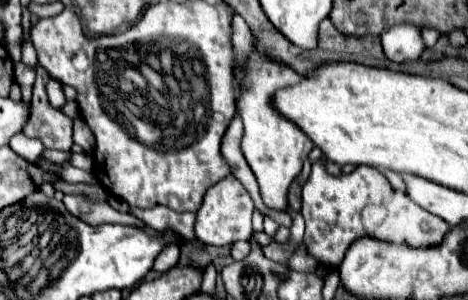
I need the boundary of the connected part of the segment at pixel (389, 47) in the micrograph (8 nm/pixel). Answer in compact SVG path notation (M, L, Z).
M412 23L390 27L380 35L382 47L386 51L386 57L400 63L400 61L412 61L422 55L426 49L420 27Z

